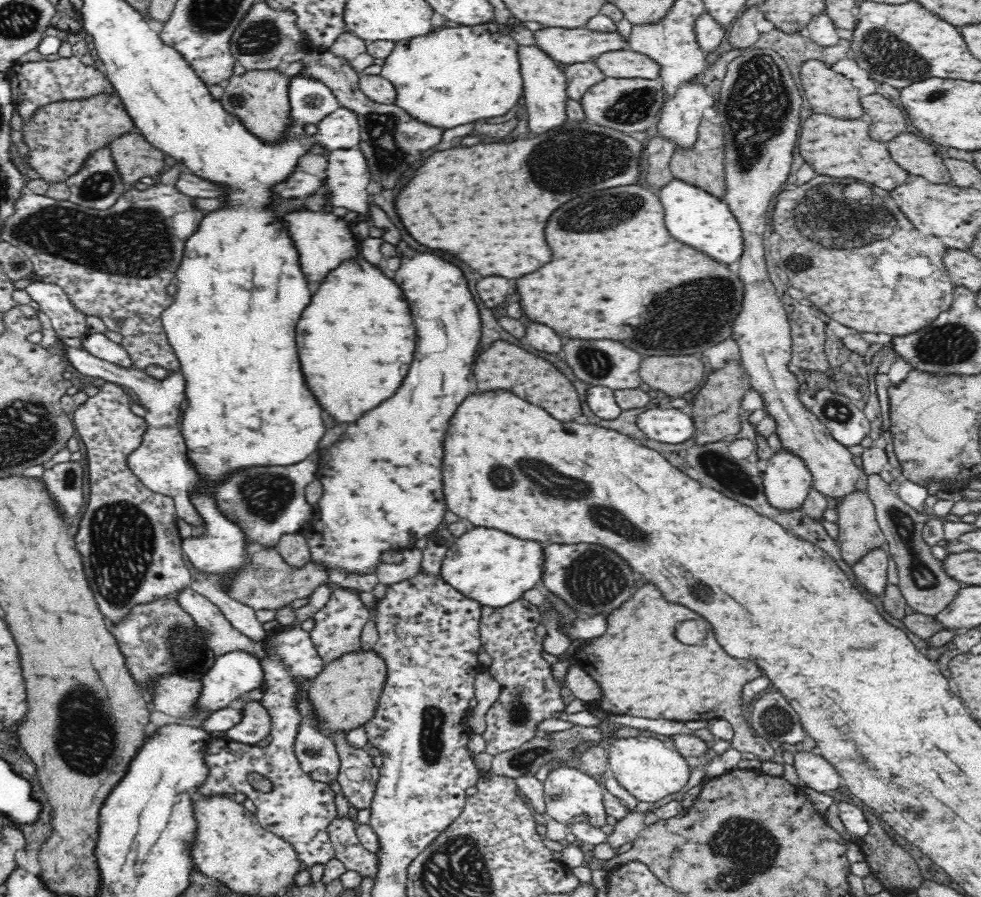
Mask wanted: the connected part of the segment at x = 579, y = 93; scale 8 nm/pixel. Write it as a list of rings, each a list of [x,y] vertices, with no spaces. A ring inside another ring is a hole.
[[[593,61],[569,64],[563,72],[566,79],[567,97],[580,102],[586,90],[605,78],[603,72]]]

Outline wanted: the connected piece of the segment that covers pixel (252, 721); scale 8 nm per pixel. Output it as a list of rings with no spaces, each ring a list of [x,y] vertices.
[[[259,702],[242,706],[240,724],[227,730],[226,737],[243,745],[255,745],[264,740],[271,731],[270,717],[267,710]]]

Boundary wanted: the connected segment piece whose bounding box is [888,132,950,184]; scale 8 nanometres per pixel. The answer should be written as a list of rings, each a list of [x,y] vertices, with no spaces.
[[[900,134],[888,142],[892,160],[910,174],[920,174],[928,182],[946,184],[950,174],[942,164],[942,158],[916,134]]]

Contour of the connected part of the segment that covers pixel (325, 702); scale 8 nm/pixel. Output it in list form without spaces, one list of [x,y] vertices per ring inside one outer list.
[[[373,650],[348,652],[328,662],[326,668],[305,688],[315,720],[315,724],[310,722],[310,725],[327,736],[332,732],[348,733],[364,726],[376,714],[386,677],[385,662]]]

